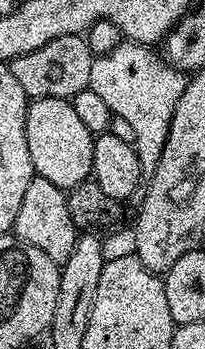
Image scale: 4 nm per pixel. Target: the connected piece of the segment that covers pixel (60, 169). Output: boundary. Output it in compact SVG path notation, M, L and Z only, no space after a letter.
M36 97L26 106L26 126L24 135L28 139L28 155L32 155L32 167L37 176L56 183L56 187L71 191L93 174L92 151L95 134L84 127L84 122L76 115L73 104L64 97Z

